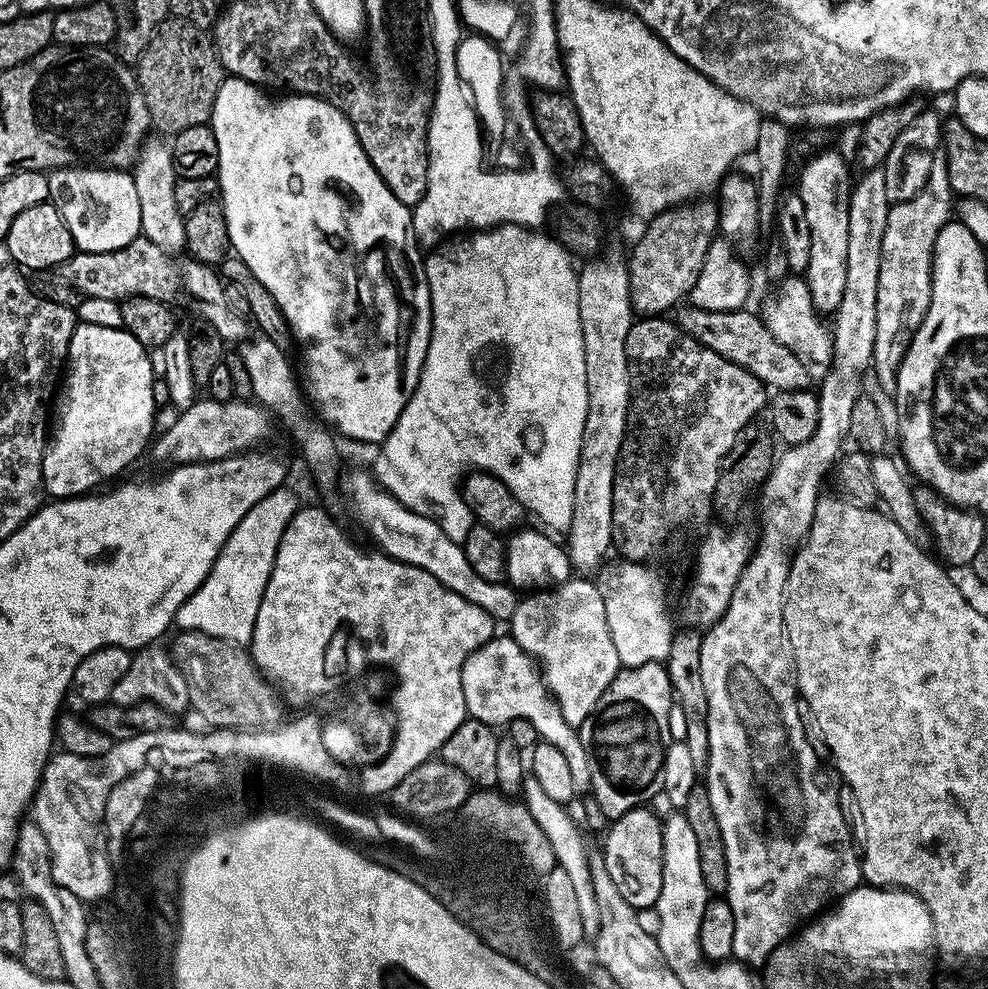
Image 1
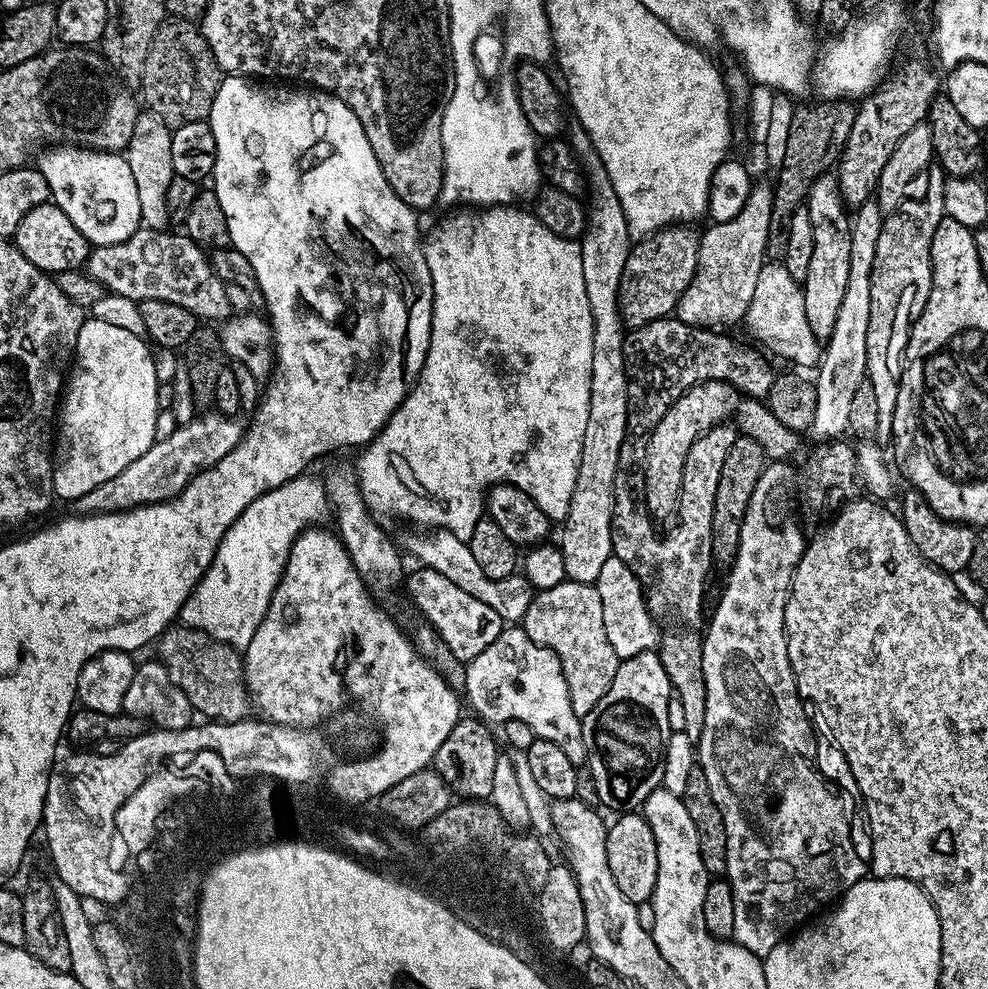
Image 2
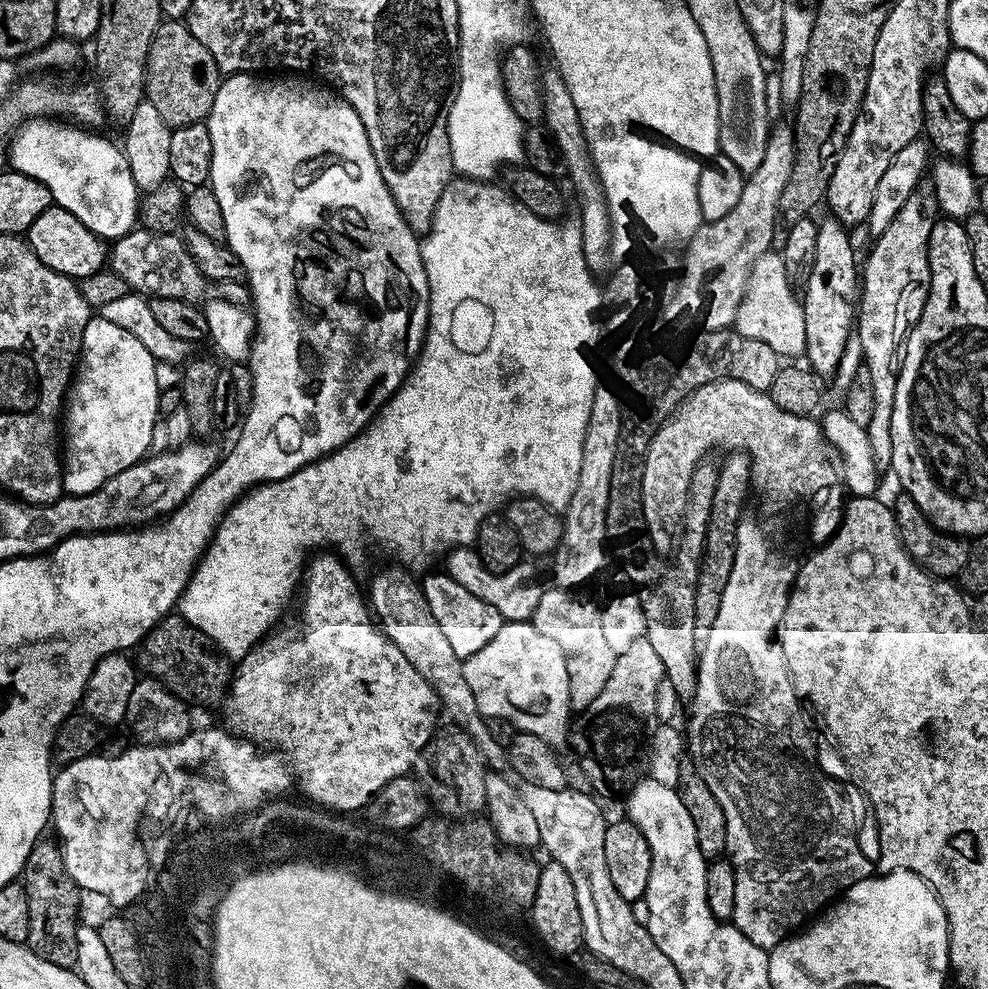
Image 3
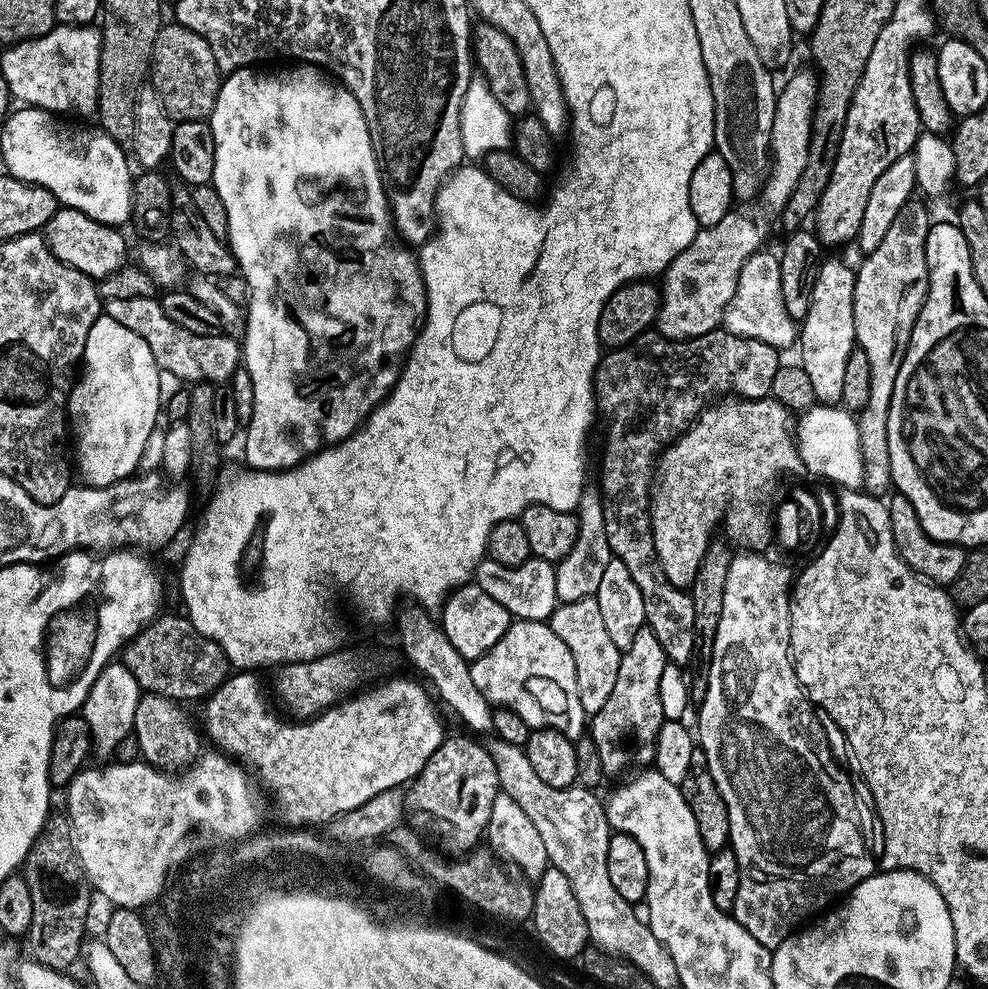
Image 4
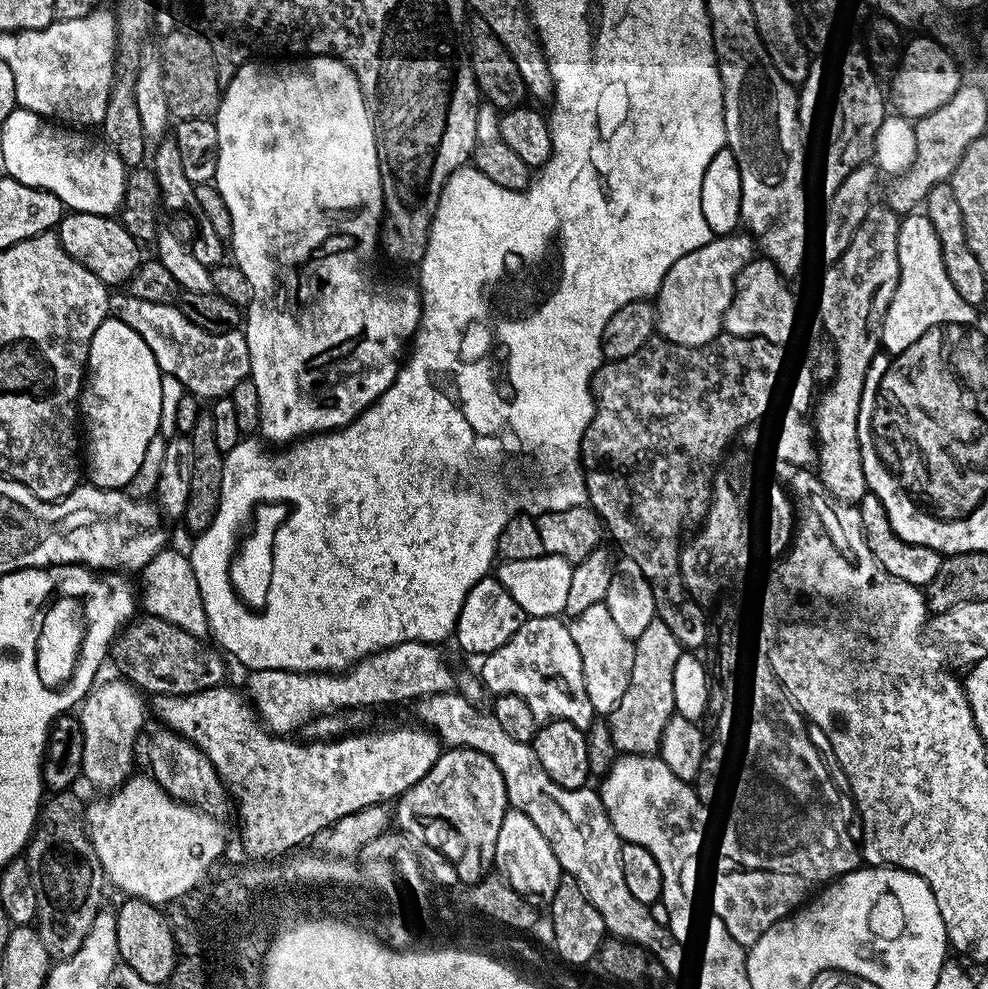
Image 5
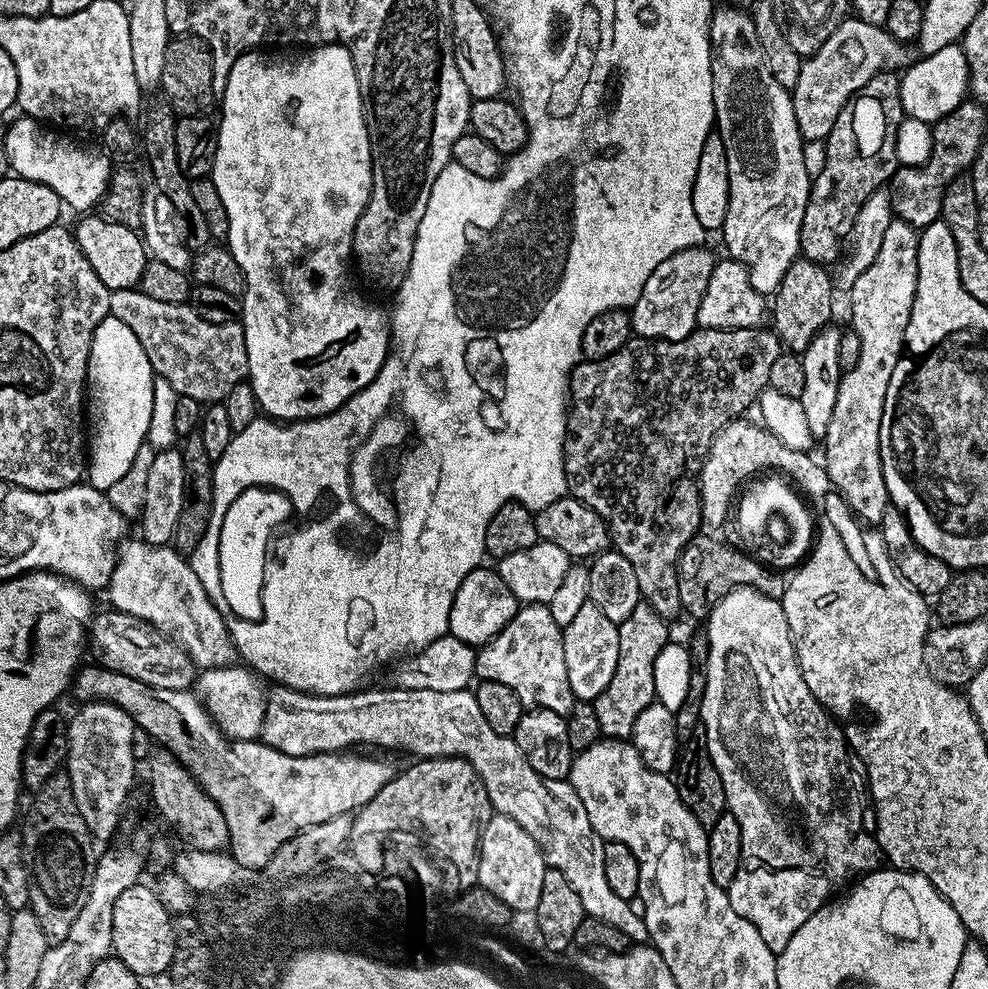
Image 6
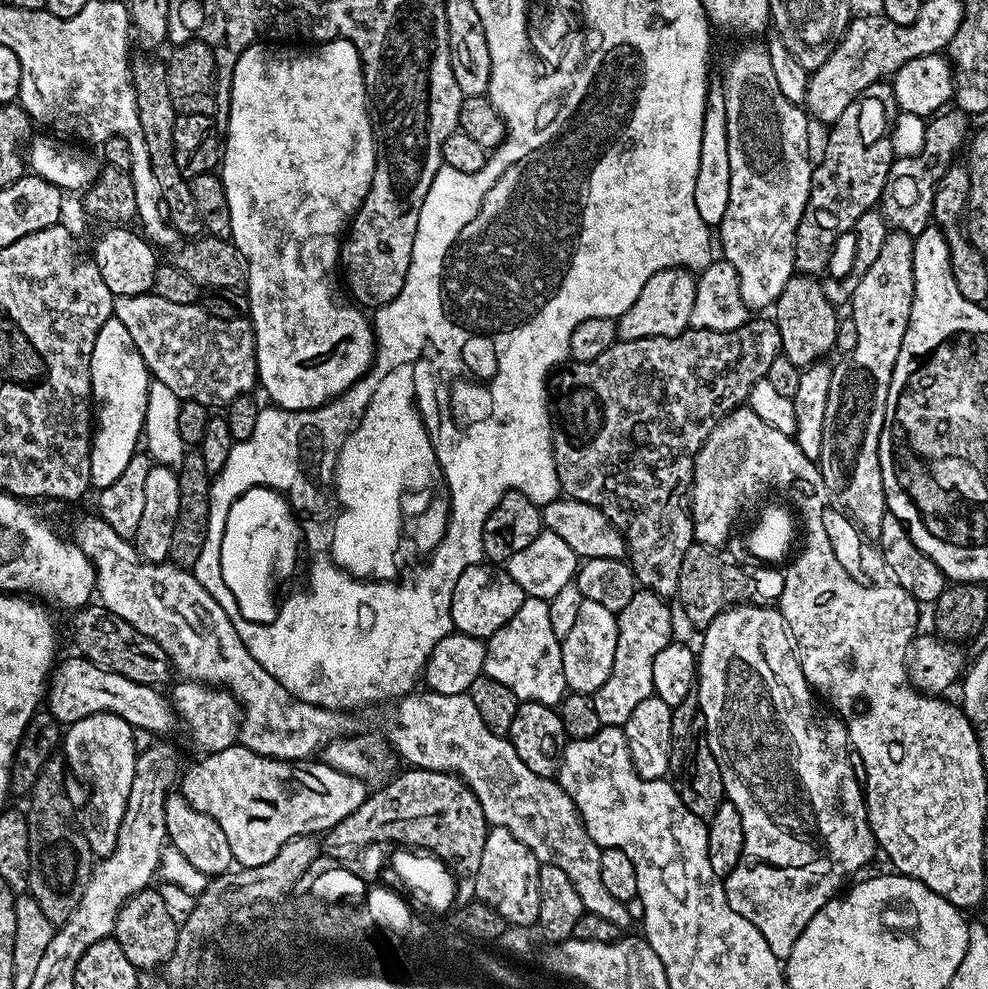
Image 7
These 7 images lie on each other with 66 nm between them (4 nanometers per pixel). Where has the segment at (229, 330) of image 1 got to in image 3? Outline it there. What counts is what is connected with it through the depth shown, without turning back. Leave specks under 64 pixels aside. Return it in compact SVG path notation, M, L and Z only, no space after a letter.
M143 226L126 233L111 245L110 271L122 278L133 293L148 298L178 298L191 304L200 304L205 299L204 287L210 284L179 235L150 232Z

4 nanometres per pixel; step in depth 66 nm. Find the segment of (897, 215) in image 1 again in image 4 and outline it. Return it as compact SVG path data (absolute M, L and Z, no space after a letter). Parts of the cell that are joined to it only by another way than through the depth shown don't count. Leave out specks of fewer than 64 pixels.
M913 198L902 206L898 218L894 218L894 226L886 230L886 238L878 245L878 250L867 253L863 257L860 268L855 269L856 289L854 290L854 318L856 319L856 342L870 354L870 396L864 409L858 413L860 425L861 456L864 459L864 485L869 493L880 494L884 487L889 487L892 479L890 454L888 453L888 411L890 398L894 390L894 378L898 378L900 363L904 357L904 349L908 347L908 336L912 332L912 323L920 313L924 298L928 294L928 263L926 262L926 234L930 217L928 208Z

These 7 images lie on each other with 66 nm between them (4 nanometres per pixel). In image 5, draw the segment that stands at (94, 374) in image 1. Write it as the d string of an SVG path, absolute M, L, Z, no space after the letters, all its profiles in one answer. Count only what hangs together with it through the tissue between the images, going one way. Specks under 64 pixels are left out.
M104 320L90 342L86 379L78 401L86 437L86 476L94 487L127 489L150 438L160 431L161 414L162 373L150 346L126 322Z

